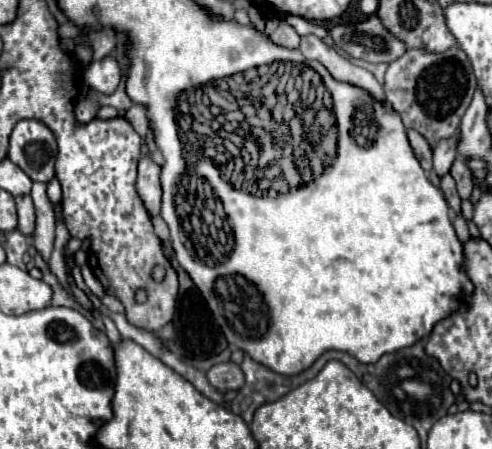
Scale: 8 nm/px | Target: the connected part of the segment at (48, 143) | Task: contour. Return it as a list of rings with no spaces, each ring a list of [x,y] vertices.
[[[20,120],[14,126],[10,134],[8,158],[20,166],[30,180],[50,182],[54,178],[56,154],[56,138],[44,122]]]

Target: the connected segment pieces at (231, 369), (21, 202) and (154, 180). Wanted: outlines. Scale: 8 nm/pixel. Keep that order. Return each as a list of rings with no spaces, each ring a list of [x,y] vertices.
[[[222,362],[222,364],[216,364],[208,370],[208,382],[220,392],[238,390],[244,384],[244,374],[238,364]]]
[[[30,194],[16,196],[16,210],[18,210],[18,230],[22,234],[32,234],[36,216],[34,216],[34,204],[32,204]]]
[[[148,154],[140,158],[138,164],[138,194],[142,196],[144,206],[150,210],[152,216],[160,214],[160,198],[162,198],[162,186],[160,186],[160,166],[152,162]]]

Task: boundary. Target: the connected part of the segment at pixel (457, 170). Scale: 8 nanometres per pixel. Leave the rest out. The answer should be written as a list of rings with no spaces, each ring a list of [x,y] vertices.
[[[456,158],[452,168],[450,168],[450,176],[454,178],[456,182],[456,190],[458,190],[458,196],[462,200],[468,200],[470,194],[472,194],[472,172],[470,168],[466,166],[466,162],[462,162],[462,158]]]

